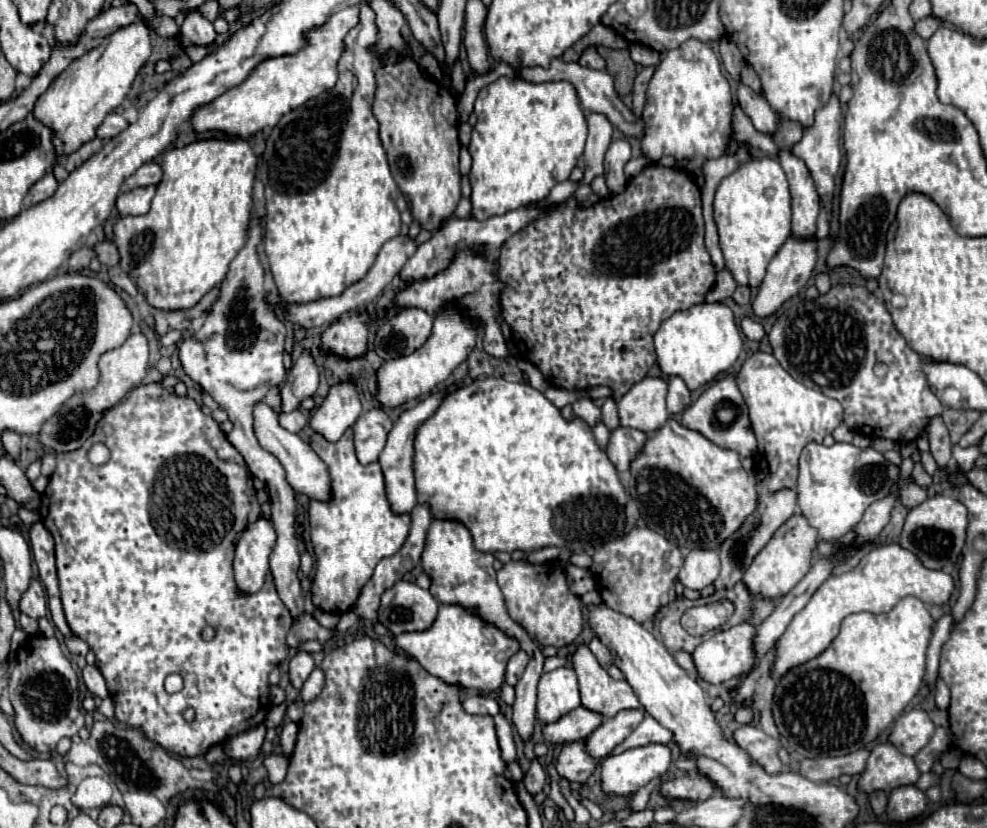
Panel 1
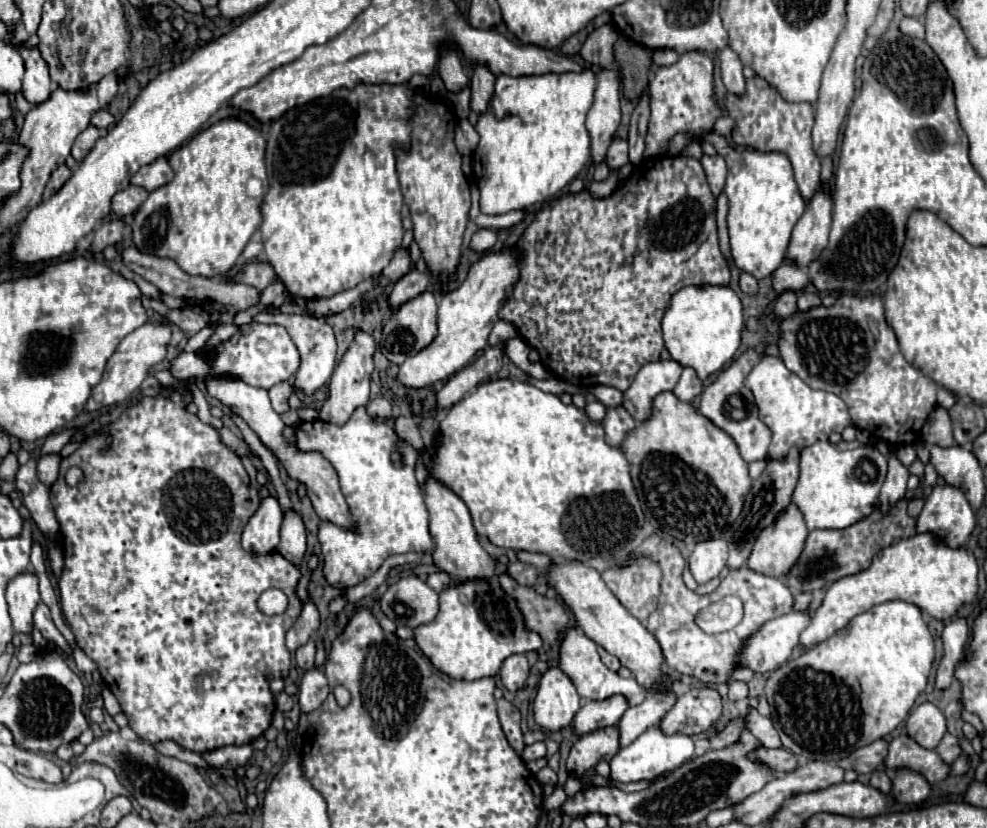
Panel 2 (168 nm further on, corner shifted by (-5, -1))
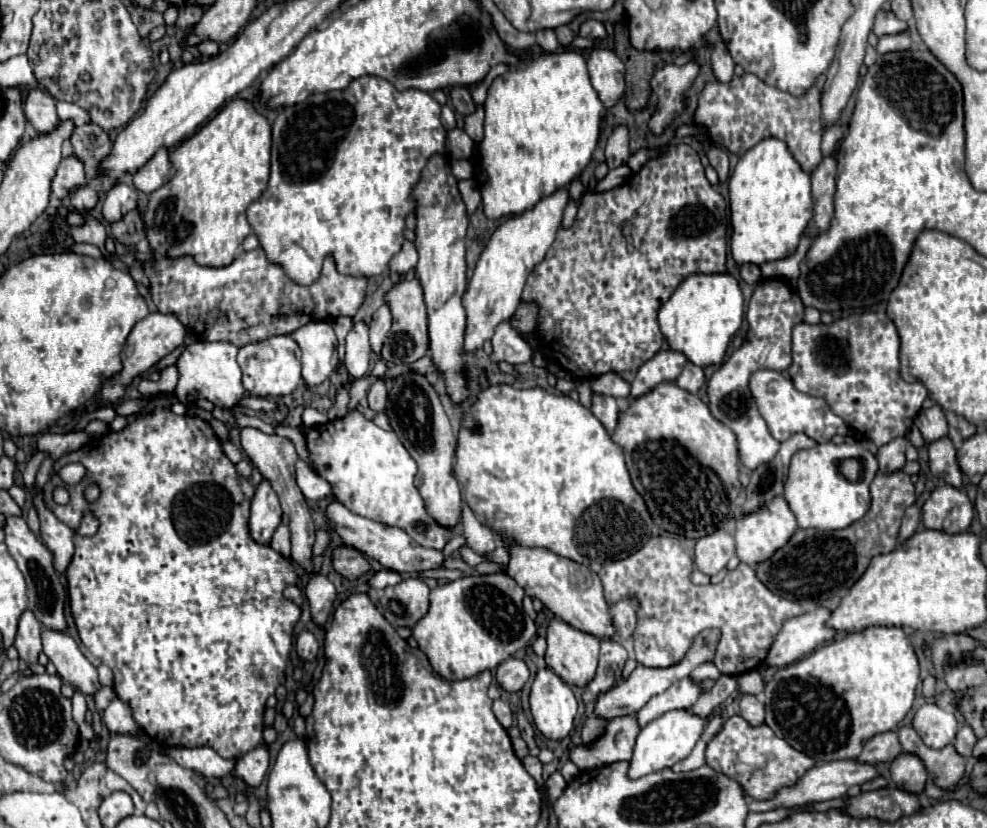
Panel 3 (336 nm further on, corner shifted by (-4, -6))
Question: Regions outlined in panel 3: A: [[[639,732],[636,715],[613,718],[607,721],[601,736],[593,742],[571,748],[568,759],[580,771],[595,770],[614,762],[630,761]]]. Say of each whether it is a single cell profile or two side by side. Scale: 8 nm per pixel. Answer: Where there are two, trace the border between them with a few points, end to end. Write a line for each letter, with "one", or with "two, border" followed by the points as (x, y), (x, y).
A: one

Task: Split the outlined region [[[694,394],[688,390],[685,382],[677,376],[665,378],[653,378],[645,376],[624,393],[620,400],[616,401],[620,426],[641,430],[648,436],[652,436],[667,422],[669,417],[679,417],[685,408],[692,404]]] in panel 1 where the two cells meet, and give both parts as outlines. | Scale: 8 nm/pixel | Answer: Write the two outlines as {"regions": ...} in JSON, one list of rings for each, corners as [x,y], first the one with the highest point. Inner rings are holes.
{"regions":[[[[645,376],[616,401],[620,426],[641,430],[652,436],[667,422],[667,378]]],[[[677,376],[668,377],[667,383],[667,413],[670,414],[670,417],[679,417],[685,411],[685,408],[692,404],[694,394],[688,390],[685,382]]]]}

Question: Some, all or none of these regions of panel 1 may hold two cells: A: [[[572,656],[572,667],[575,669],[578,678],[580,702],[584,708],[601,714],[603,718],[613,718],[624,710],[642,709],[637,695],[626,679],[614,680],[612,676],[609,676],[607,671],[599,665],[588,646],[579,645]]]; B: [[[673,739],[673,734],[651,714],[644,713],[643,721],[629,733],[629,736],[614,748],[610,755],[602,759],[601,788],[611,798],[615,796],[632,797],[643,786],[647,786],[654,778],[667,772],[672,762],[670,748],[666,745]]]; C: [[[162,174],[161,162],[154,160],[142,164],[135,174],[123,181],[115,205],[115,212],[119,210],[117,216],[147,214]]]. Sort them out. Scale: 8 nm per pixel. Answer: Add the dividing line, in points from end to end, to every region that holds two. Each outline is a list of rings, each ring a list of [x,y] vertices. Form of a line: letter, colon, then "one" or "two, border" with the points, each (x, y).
A: one
B: two, border (665, 744), (647, 743), (610, 755)
C: two, border (155, 185), (143, 185), (120, 193)

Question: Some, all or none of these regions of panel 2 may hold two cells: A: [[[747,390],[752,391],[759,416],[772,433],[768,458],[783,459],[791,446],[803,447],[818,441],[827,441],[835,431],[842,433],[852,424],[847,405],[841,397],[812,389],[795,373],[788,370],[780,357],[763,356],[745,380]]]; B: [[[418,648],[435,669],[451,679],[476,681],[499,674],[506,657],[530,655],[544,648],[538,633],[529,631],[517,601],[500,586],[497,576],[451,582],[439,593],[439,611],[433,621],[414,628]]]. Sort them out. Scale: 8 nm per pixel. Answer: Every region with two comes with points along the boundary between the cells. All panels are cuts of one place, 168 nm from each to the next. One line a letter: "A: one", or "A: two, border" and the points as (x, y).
A: one
B: one

